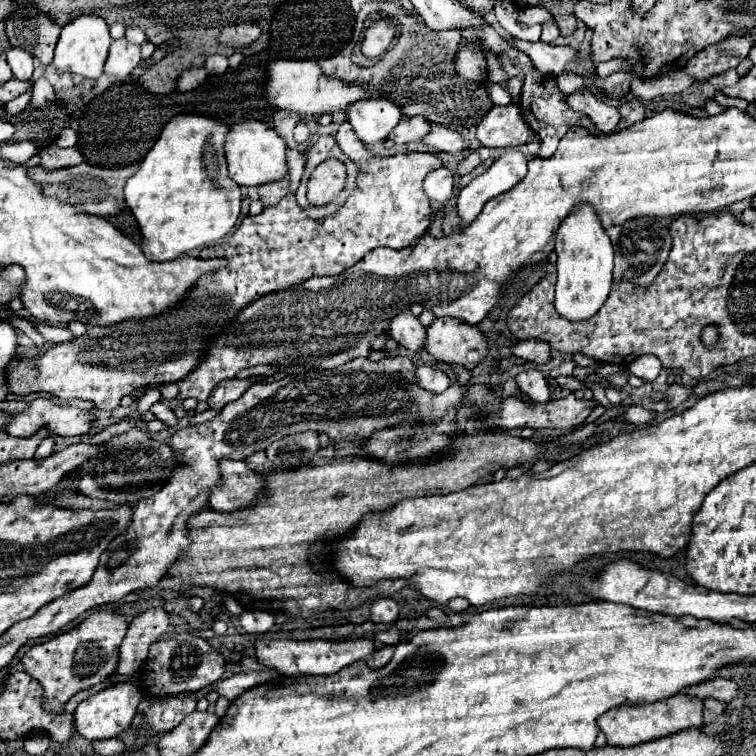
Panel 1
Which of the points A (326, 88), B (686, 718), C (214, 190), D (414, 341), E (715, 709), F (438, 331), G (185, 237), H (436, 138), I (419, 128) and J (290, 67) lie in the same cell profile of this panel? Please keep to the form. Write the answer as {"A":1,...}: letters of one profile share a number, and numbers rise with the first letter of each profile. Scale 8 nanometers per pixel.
{"A":1,"B":2,"C":3,"D":4,"E":5,"F":6,"G":3,"H":7,"I":8,"J":1}

